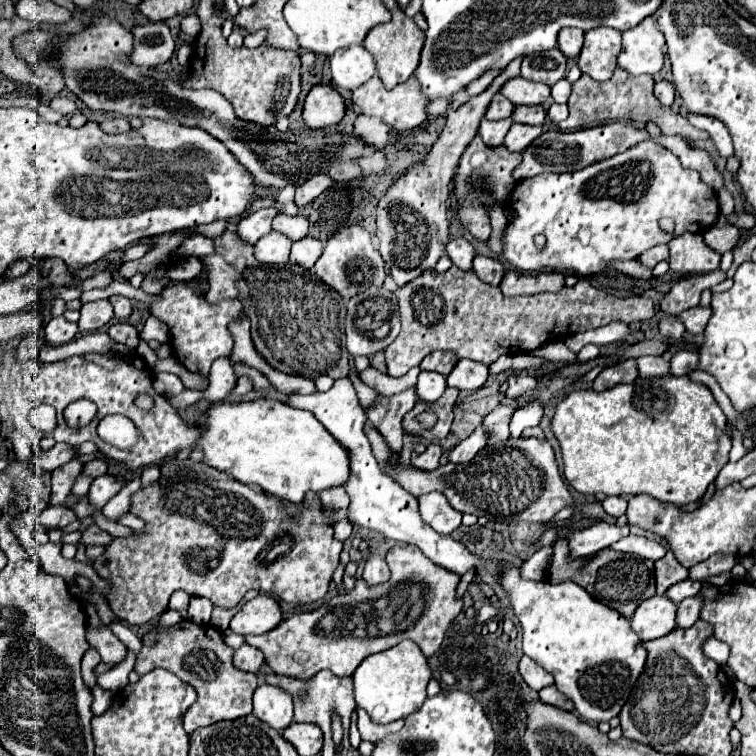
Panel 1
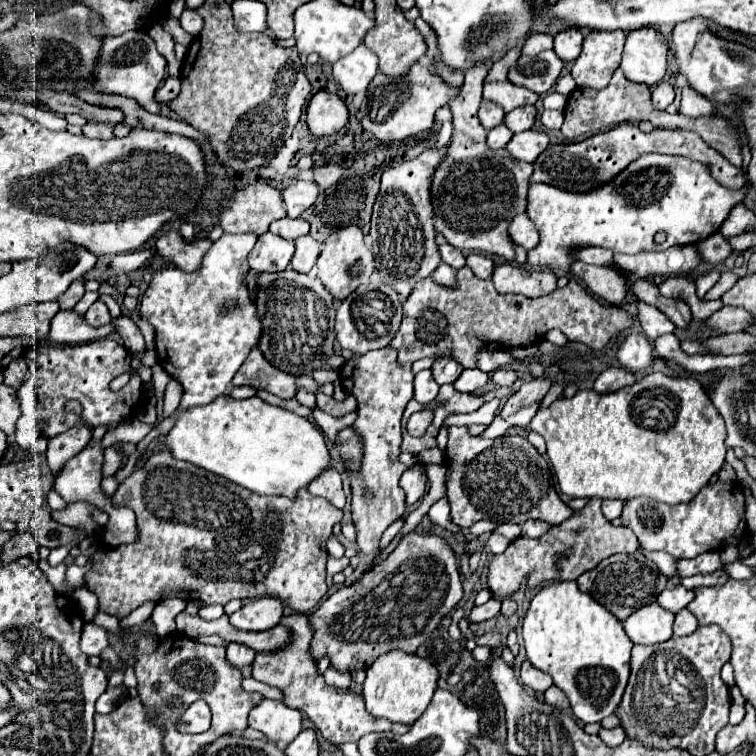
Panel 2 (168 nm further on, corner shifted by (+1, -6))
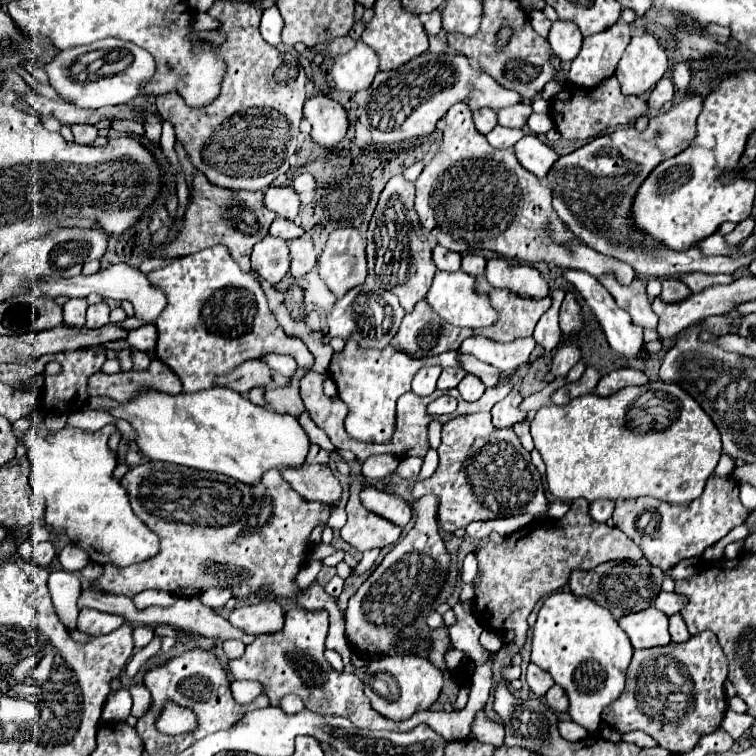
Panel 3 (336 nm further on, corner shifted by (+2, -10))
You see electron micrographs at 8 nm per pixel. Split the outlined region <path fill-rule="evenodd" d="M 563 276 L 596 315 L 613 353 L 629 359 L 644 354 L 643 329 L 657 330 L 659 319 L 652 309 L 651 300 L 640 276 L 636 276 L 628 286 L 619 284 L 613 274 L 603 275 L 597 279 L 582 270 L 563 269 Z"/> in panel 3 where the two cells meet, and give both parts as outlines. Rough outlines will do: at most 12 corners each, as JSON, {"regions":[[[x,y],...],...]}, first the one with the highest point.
{"regions":[[[563,276],[596,315],[613,353],[644,354],[643,329],[597,278]],[[613,274],[597,280],[616,305],[630,314],[635,326],[657,330],[640,276],[628,286]]]}

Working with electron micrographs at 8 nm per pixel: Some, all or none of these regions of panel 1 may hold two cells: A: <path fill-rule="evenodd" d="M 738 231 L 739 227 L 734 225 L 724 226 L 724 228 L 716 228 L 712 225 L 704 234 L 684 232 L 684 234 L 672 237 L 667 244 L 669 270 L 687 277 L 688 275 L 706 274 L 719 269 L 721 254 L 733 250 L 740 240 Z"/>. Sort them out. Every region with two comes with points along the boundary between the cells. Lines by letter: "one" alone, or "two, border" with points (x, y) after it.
A: two, border (703, 234), (703, 241), (720, 254)

